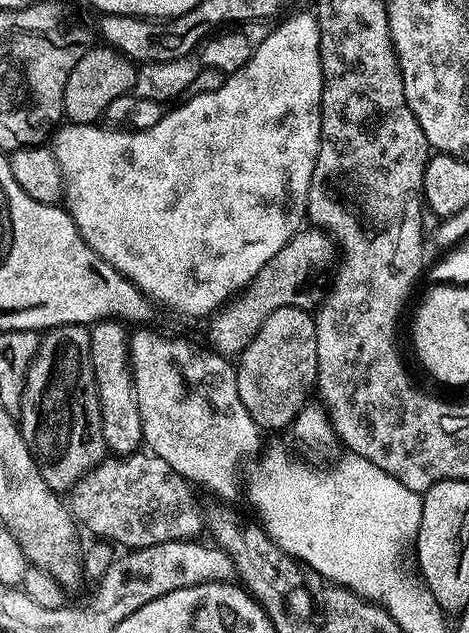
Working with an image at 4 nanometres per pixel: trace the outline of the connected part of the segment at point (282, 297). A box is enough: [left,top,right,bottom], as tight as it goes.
[207,227,338,359]

